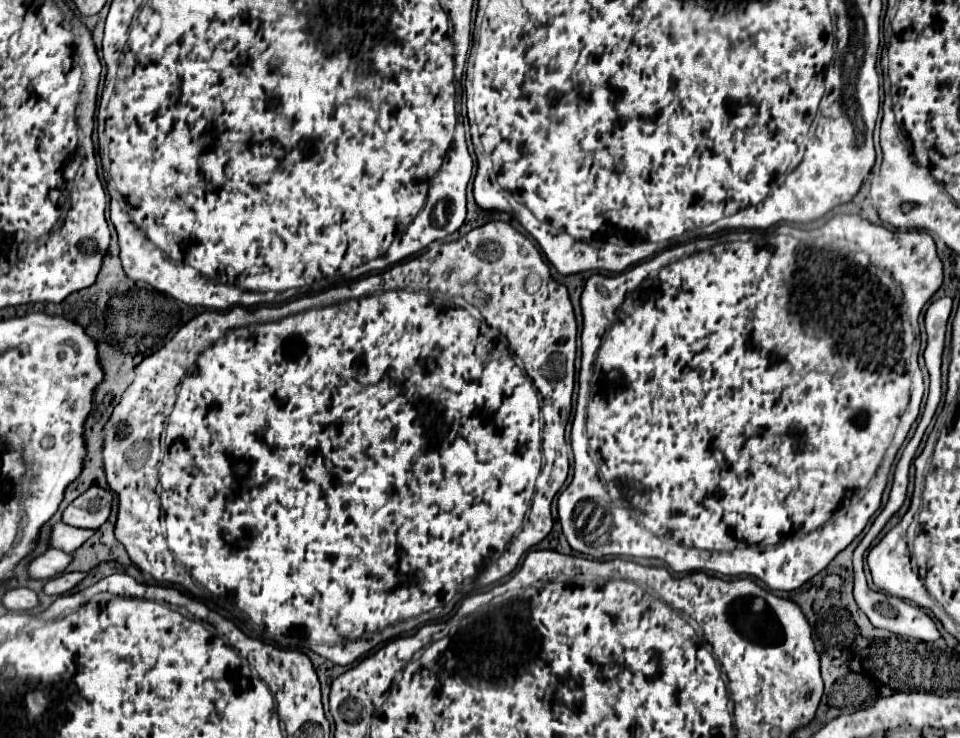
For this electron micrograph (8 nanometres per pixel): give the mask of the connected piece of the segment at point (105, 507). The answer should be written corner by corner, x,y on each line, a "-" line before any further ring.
89,489
89,493
77,497
63,513
63,523
73,527
101,527
111,513
113,493
109,489

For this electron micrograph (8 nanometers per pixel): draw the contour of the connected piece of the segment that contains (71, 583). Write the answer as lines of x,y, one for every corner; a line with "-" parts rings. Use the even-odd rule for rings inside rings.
63,573
59,577
49,579
49,583
45,585
43,591
47,595
63,595
63,593
71,591
75,585
79,585
85,577
87,577
87,573

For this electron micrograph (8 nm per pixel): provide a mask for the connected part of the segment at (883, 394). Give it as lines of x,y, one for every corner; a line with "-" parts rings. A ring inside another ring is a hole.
847,204
836,207
825,213
823,217
815,219
817,222
809,221
807,224
814,223
813,226
817,227
809,237
804,233
804,223
777,223
777,231
755,233
755,235
729,235
725,239
727,243
717,239
701,239
697,253
689,253
689,257
681,257
681,261
673,261
673,265
669,265
671,263
671,249
669,249
619,275
607,277
595,273
587,279
585,289
581,293
583,357
579,371
579,383
583,383
585,379
587,389
579,389
573,429
571,429
571,447
575,457
573,479
557,501
563,535
575,553
587,555
593,561
605,557
659,559
675,573
713,571
727,577
747,575
753,579
761,579
769,589
791,591
801,587
811,577
815,577
819,571
823,571
833,561
833,557
841,553
865,529
867,521
881,505
881,495
887,485
891,463
894,462
897,452
903,445
911,425
919,417
919,407
924,394
923,375
919,369
915,369
915,373
909,375
909,359
917,339
919,313
923,305
933,297
933,293
941,287
943,267
937,257
935,243
927,233
889,231
885,227
873,225
867,219
845,215
845,205
-
842,207
844,215
840,213
836,215
835,212
-
597,285
603,285
609,291
609,295
603,297
597,291
-
615,311
617,311
617,321
613,321
-
911,381
913,381
913,393
909,401
-
599,481
605,485
605,489
607,485
615,485
619,489
623,501
621,505
629,509
629,513
625,509
613,507
609,497
599,497
-
657,533
661,533
661,537
673,537
673,541
677,541
679,545
669,541
657,541
657,537
653,537

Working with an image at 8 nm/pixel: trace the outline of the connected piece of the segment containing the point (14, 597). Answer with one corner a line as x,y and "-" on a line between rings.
19,587
19,589
11,589
5,593
3,605
11,611
29,611
39,605
39,597
35,591

